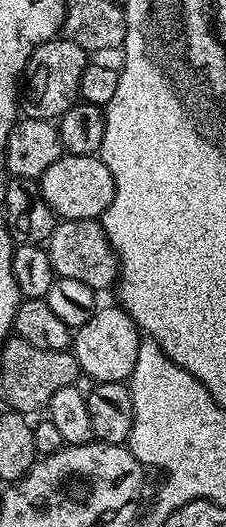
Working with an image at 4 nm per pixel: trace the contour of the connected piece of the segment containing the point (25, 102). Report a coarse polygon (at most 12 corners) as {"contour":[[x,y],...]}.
{"contour":[[55,36],[32,52],[20,110],[53,123],[79,101],[88,52]]}

